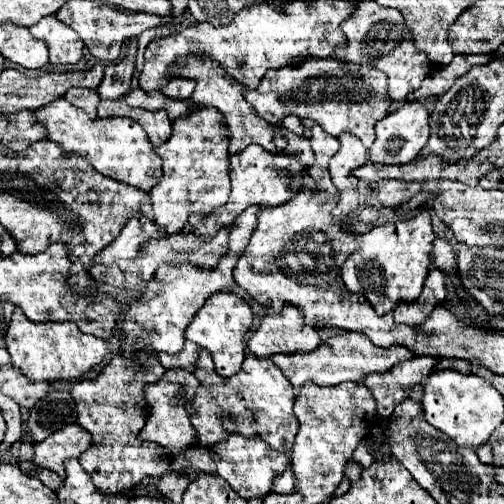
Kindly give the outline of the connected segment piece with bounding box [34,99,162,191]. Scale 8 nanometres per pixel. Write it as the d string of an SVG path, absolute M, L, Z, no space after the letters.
M58 99L42 109L36 109L34 119L48 129L48 139L60 143L60 147L68 155L80 155L98 173L114 181L128 183L142 191L150 191L154 185L158 185L162 177L160 157L156 155L154 147L148 143L144 129L128 117L90 119L82 109L76 109L66 99Z

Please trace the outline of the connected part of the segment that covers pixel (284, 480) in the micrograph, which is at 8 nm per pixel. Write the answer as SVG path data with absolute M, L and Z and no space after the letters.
M284 471L284 475L280 475L280 479L276 479L272 491L274 493L292 493L296 487L296 479L292 475L292 471Z

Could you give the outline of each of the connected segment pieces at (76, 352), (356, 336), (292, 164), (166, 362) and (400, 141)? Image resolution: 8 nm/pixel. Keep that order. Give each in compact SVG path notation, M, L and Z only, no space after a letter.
M18 307L6 331L6 349L12 365L28 377L28 381L72 381L80 379L94 365L102 363L106 353L104 339L82 333L76 323L32 323Z
M346 331L344 335L330 337L326 343L322 343L318 349L310 353L300 353L300 355L272 355L274 365L288 377L294 389L294 397L300 395L300 389L304 383L318 383L318 385L338 385L344 381L360 381L364 375L374 373L374 371L388 371L396 363L414 357L412 351L400 345L392 347L376 347L370 343L370 339L364 333L356 331Z
M250 145L246 147L244 151L236 153L236 155L230 155L230 177L232 177L232 193L230 193L230 199L228 203L224 203L222 207L214 209L210 215L204 215L204 217L198 217L196 219L190 219L190 229L200 237L200 239L210 239L218 229L226 227L228 223L232 223L248 205L254 205L254 203L260 203L260 205L268 205L268 207L276 207L276 205L282 205L282 203L288 203L290 201L290 187L284 179L286 173L294 175L296 171L302 171L304 165L298 163L296 159L292 159L290 155L276 155L276 153L270 153L258 145Z
M188 341L184 345L184 349L180 351L180 355L166 355L166 353L160 353L160 363L164 369L194 369L196 365L196 351L200 347L192 341Z
M406 101L398 111L376 123L376 141L370 147L372 163L410 163L420 155L430 135L430 115L420 101Z

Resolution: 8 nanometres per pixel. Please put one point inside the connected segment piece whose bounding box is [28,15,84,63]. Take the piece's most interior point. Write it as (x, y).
(64, 46)

